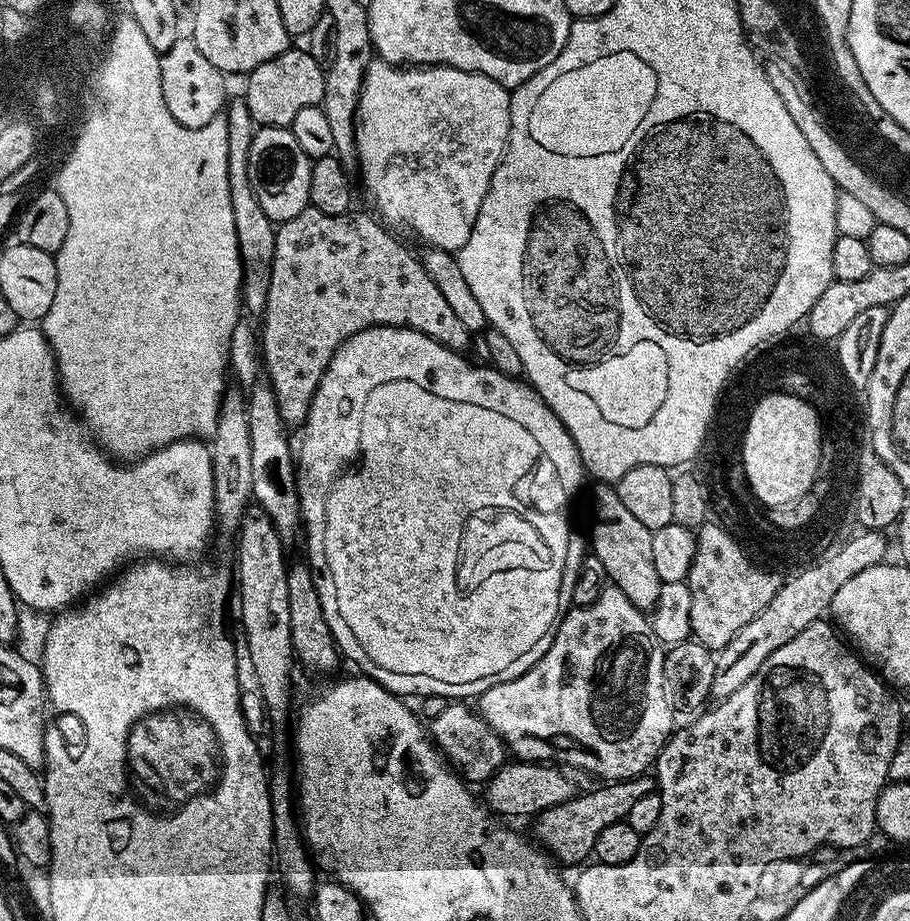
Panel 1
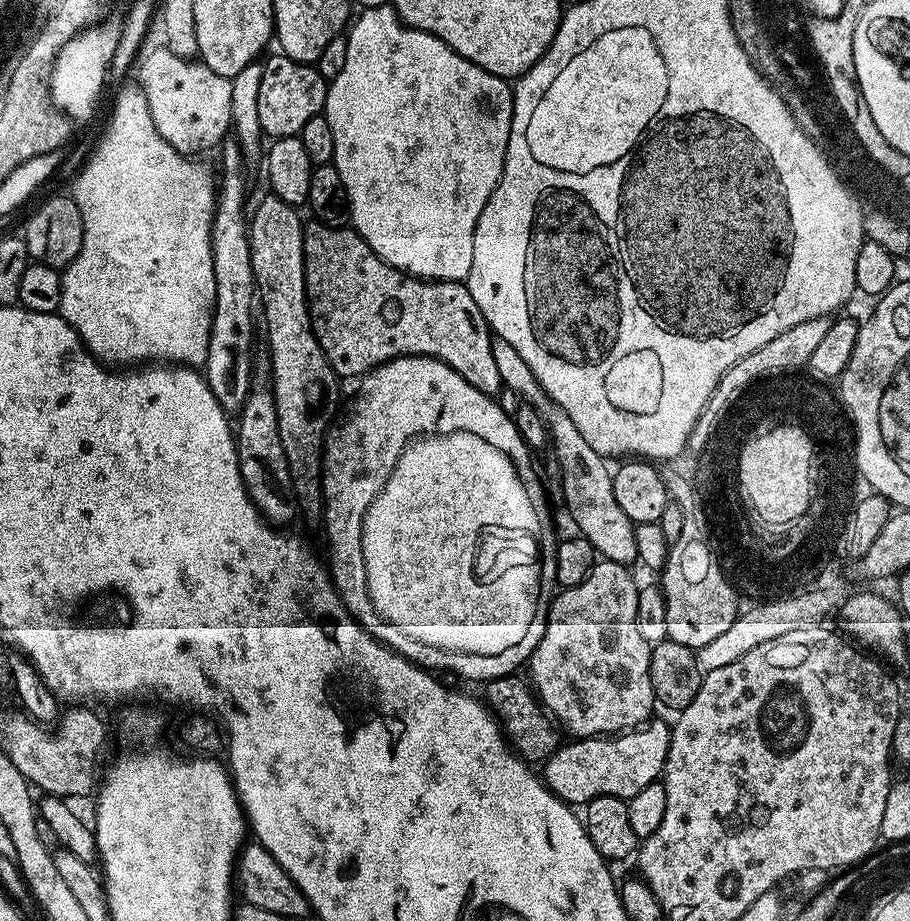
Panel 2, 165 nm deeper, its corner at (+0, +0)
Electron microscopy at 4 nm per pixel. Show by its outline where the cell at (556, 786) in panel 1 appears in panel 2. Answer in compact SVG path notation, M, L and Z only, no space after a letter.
M656 719L619 734L586 736L573 739L573 744L561 743L559 750L543 761L544 784L569 806L583 806L603 796L623 800L634 798L634 794L657 783L664 774L672 730L669 721Z

